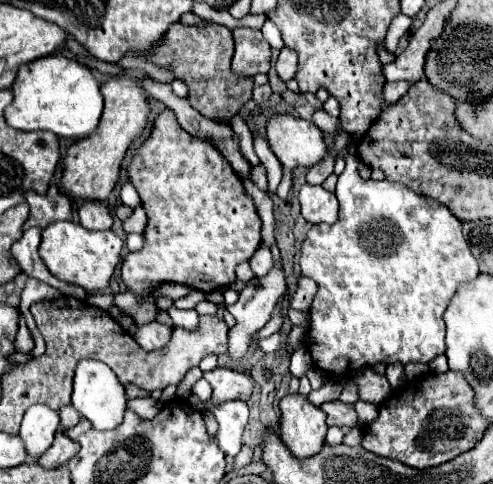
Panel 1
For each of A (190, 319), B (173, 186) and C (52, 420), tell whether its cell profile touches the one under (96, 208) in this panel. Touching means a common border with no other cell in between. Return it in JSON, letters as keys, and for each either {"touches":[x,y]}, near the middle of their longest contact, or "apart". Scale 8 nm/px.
{"A":"apart","B":"apart","C":"apart"}

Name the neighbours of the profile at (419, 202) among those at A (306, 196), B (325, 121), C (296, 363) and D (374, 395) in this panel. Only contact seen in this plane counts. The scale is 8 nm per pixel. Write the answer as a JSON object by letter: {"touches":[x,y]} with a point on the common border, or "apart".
{"A":{"touches":[338,213]},"B":"apart","C":{"touches":[309,355]},"D":{"touches":[358,370]}}

